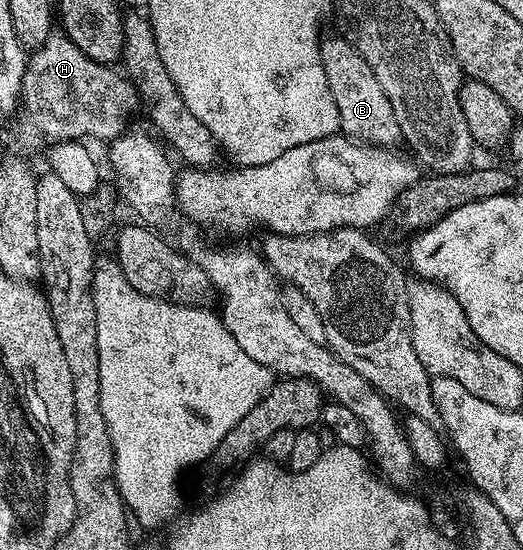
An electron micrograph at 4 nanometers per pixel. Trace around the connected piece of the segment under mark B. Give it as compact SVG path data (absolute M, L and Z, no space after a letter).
M323 36L320 59L324 63L332 99L336 103L339 130L351 141L363 145L397 146L402 141L402 132L396 123L392 103L388 103L388 95L384 95L384 87L380 87L376 75L372 75L372 67L368 67L368 59L364 59L364 55L360 55L360 51L352 47L346 36L337 36Z

